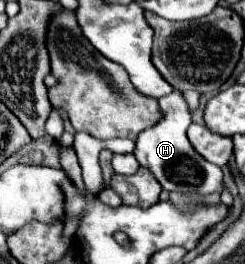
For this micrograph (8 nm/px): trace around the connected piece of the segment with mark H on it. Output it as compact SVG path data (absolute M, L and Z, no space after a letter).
M173 90L171 94L159 98L159 106L163 112L163 120L147 128L139 134L135 142L135 158L139 160L141 166L149 168L161 188L165 192L183 192L187 196L191 194L213 194L213 192L223 192L223 172L219 166L203 160L201 154L193 150L193 146L187 140L187 126L191 124L189 116L189 106L185 104L181 92Z

